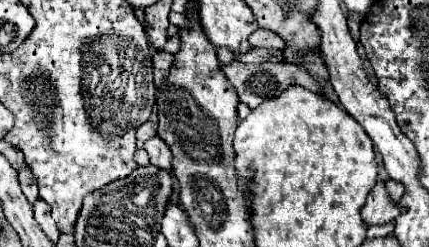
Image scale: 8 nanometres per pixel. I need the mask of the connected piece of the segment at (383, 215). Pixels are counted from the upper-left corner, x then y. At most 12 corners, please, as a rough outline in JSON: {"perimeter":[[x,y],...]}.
{"perimeter":[[378,181],[362,209],[366,225],[384,225],[398,217],[394,203]]}

